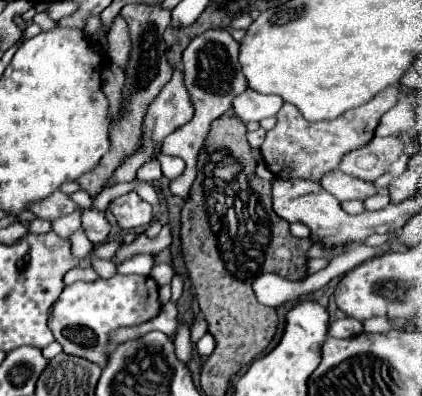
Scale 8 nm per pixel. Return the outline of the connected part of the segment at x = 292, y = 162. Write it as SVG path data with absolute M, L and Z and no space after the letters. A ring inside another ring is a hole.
M389 86L381 90L373 100L367 104L353 108L339 116L337 120L329 122L307 122L301 112L293 104L283 104L281 110L275 114L277 124L267 132L265 142L261 144L261 156L265 158L267 168L277 176L277 178L309 178L309 180L321 180L323 174L331 172L337 168L341 158L367 144L375 136L375 128L381 120L381 116L391 110L399 100L399 88Z

